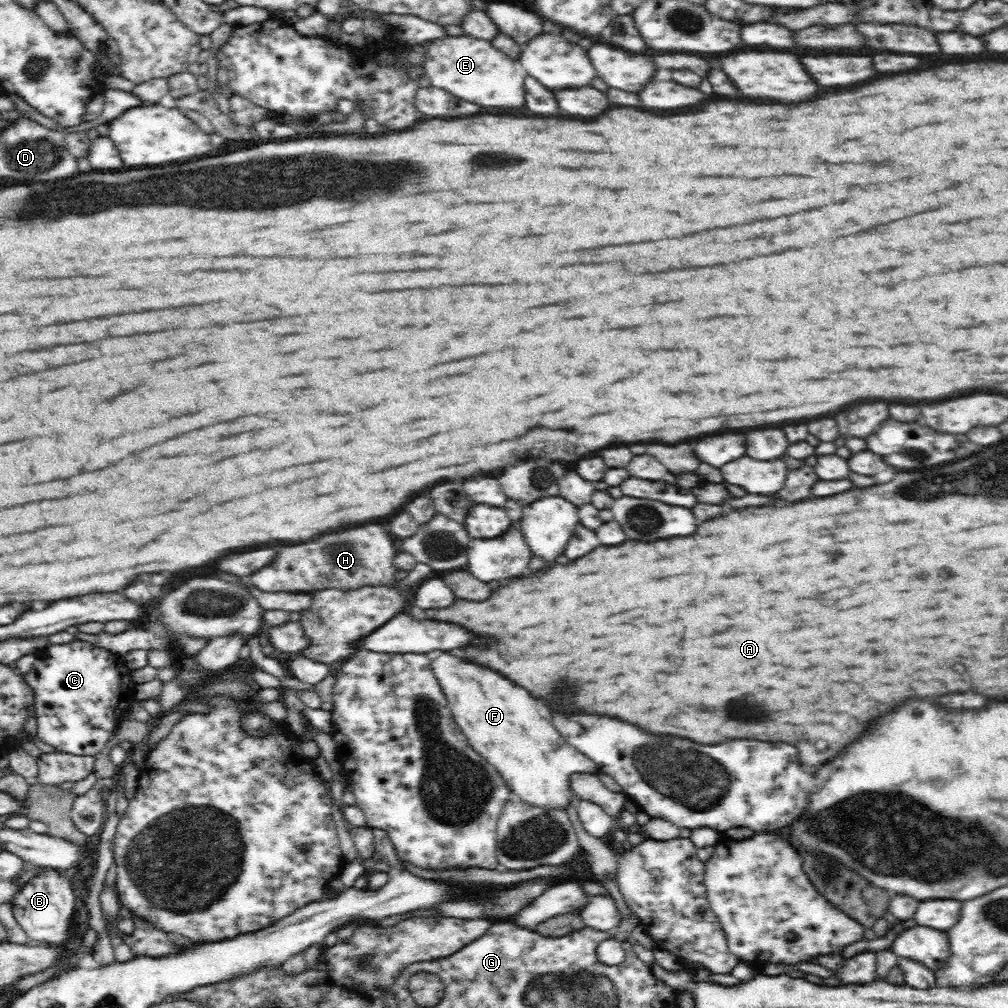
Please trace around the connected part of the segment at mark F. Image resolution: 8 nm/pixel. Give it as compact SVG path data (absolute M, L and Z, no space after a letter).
M440 652L440 656L432 660L430 668L433 677L442 688L453 719L465 734L468 743L496 767L515 798L524 799L533 806L564 808L566 811L572 803L576 803L576 796L570 792L568 786L568 777L574 773L597 773L598 768L590 758L568 746L561 734L554 730L552 722L548 720L548 708L540 698L534 698L526 688L518 686L510 678L504 678L500 672L486 668L484 664L472 662L468 658L460 658L452 652Z

